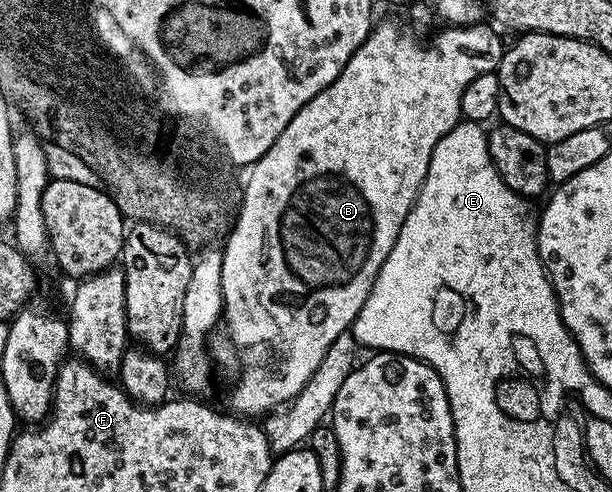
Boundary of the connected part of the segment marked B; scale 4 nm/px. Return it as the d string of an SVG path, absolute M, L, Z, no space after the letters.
M484 22L472 23L469 27L446 26L445 31L439 32L430 41L429 48L421 47L420 41L407 28L400 27L397 23L380 23L370 30L369 36L359 45L359 49L355 49L337 80L327 89L320 91L311 101L307 101L307 105L303 105L303 109L295 113L287 129L283 129L275 145L271 145L271 149L267 149L267 153L263 153L263 157L259 157L259 161L255 161L253 166L248 168L245 191L243 187L239 195L237 218L233 220L229 234L224 236L221 253L225 302L223 331L225 327L234 349L237 350L237 367L241 370L233 383L233 392L229 395L228 410L238 416L264 417L284 408L301 392L303 385L311 381L315 369L319 369L319 361L323 361L323 353L331 349L331 341L335 341L339 333L352 328L359 309L363 309L363 301L367 301L375 285L375 277L383 261L387 261L399 237L407 213L417 200L435 145L452 127L456 127L462 118L461 98L467 85L471 85L475 77L494 74L495 68L501 64L501 56L507 50L506 44L501 44L500 37L496 35L498 32L492 26L485 27Z

